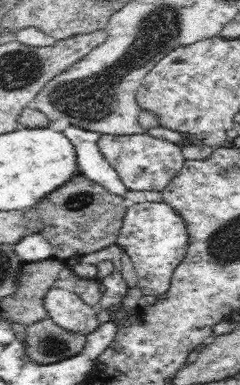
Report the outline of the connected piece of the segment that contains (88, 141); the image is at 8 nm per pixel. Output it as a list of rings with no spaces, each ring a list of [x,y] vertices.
[[[72,125],[67,127],[63,133],[74,145],[78,174],[97,182],[111,194],[124,197],[129,189],[123,184],[111,164],[104,159],[97,145],[101,134]]]

